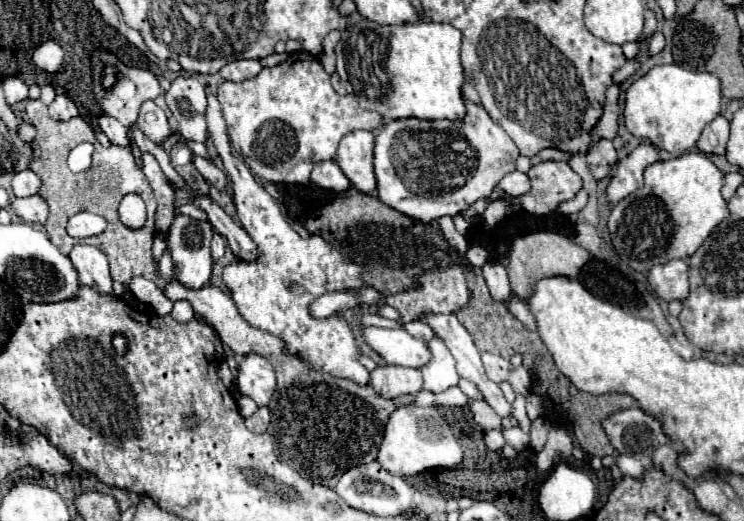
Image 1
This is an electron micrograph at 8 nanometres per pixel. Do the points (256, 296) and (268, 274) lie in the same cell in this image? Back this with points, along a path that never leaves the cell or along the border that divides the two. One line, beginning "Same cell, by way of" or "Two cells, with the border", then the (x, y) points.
Same cell, by way of (265, 293)

